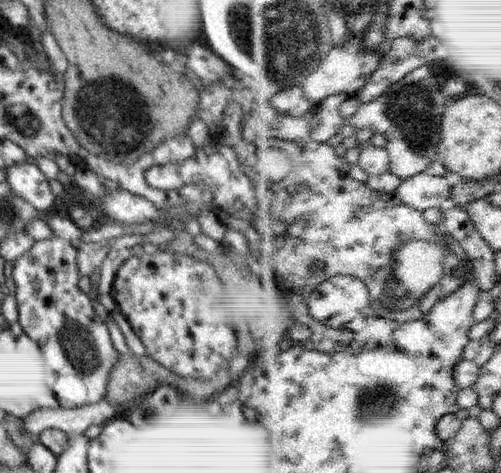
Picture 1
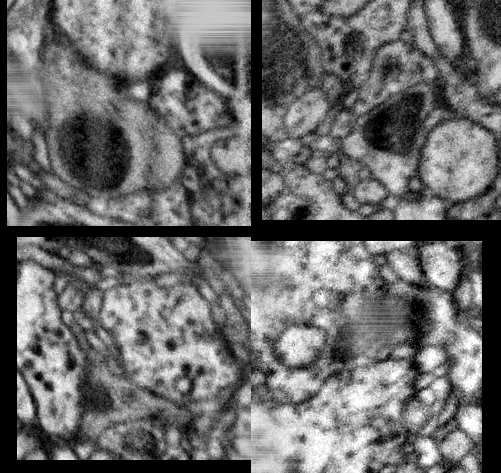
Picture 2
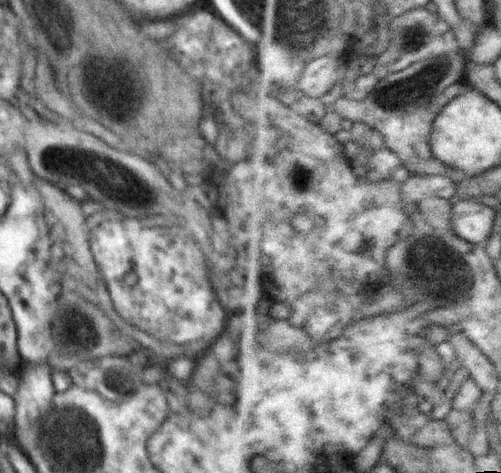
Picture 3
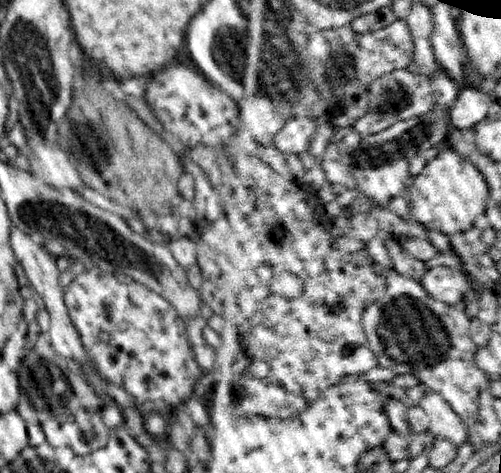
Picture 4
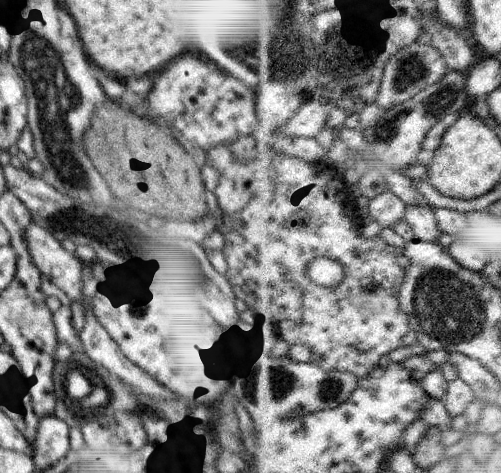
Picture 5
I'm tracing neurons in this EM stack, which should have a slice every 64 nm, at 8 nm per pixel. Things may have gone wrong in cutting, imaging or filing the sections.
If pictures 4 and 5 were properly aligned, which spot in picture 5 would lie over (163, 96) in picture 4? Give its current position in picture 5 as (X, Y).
(178, 92)

